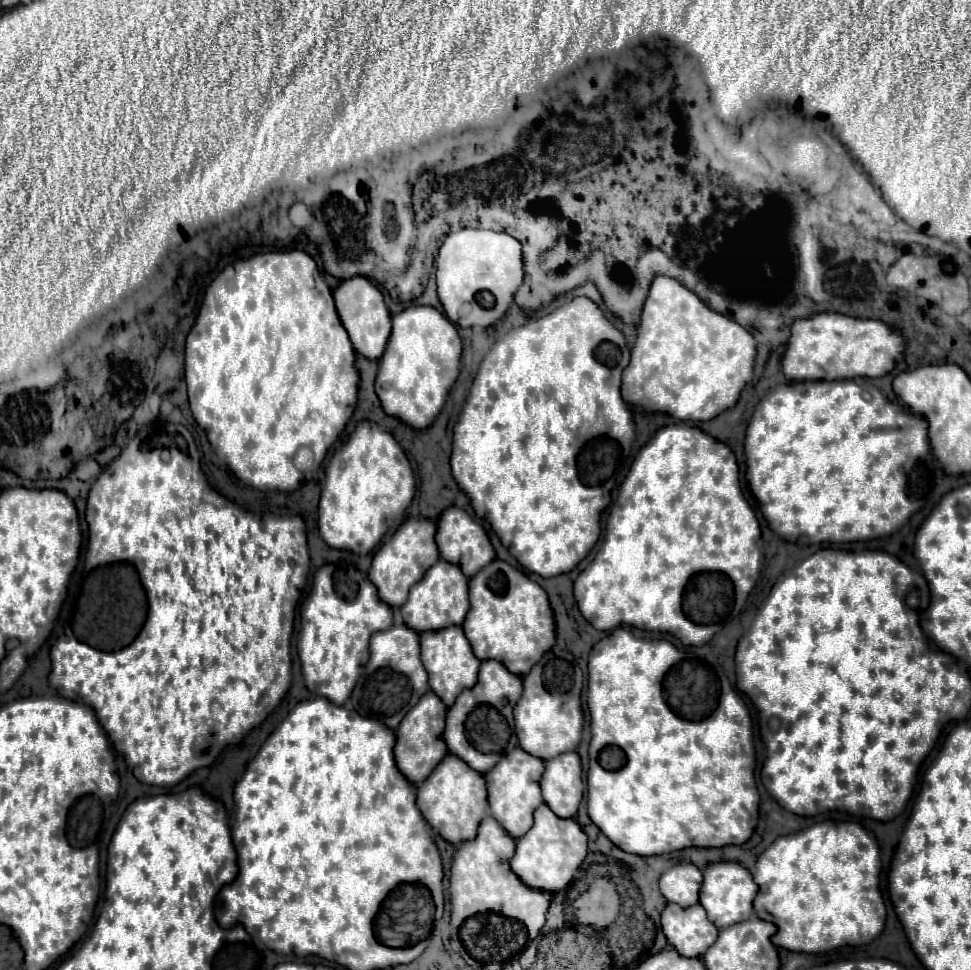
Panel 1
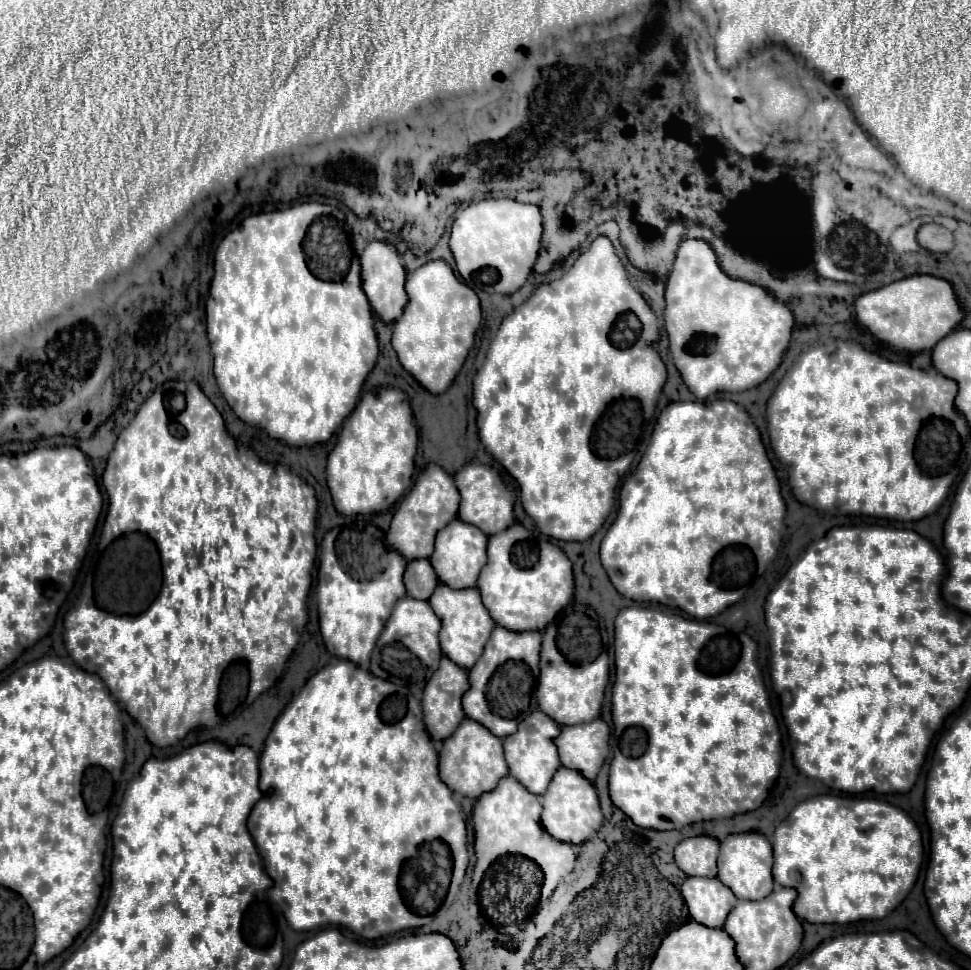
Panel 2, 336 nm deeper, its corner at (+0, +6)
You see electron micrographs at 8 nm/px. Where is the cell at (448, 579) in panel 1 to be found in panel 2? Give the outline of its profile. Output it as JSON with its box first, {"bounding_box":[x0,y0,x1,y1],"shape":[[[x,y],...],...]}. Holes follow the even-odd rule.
{"bounding_box":[430,518,488,588],"shape":[[[454,518],[446,528],[436,534],[434,554],[430,556],[430,564],[436,572],[438,582],[448,584],[450,588],[474,588],[478,574],[486,564],[486,542],[488,536],[484,536],[476,526]]]}

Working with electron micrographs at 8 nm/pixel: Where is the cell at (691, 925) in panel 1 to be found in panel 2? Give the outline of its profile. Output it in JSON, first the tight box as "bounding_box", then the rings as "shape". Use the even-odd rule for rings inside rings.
{"bounding_box":[680,878,738,928],"shape":[[[686,878],[680,894],[688,906],[694,922],[708,928],[722,928],[728,912],[736,906],[738,898],[718,878]]]}

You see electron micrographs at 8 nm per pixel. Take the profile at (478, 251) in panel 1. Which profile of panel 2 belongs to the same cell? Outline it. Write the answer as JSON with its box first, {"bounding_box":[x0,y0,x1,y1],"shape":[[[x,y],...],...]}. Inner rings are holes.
{"bounding_box":[450,198,542,296],"shape":[[[508,198],[480,200],[462,210],[454,220],[450,232],[450,250],[464,282],[470,282],[472,276],[482,270],[484,292],[510,296],[526,282],[540,250],[540,236],[542,220],[538,206],[520,204]]]}

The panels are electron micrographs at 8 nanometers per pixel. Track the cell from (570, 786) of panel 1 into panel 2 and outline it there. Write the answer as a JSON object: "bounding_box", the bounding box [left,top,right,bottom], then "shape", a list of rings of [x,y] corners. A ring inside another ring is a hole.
{"bounding_box":[556,718,610,780],"shape":[[[600,718],[588,724],[564,726],[556,738],[560,764],[576,768],[576,772],[584,772],[588,780],[594,780],[608,756],[608,738],[610,728]]]}

